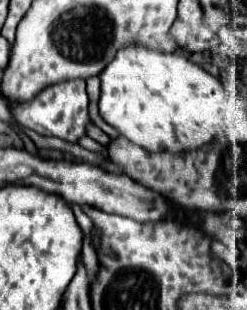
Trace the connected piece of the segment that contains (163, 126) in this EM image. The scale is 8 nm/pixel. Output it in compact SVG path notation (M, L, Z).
M133 42L117 52L99 80L101 118L147 150L193 150L211 142L223 126L223 84L181 54L167 54Z

